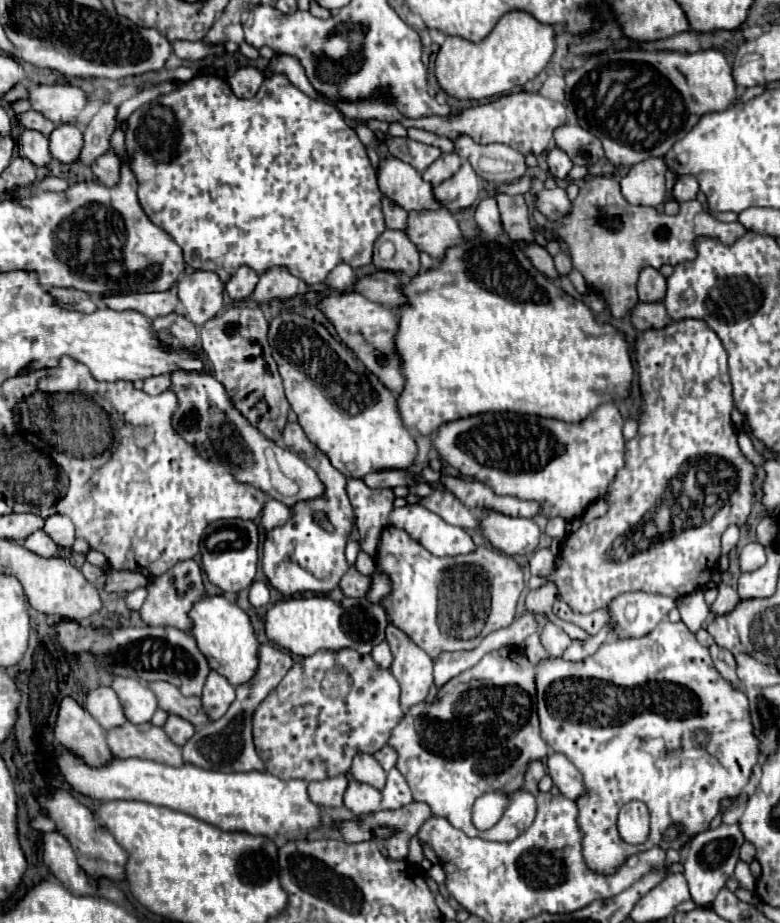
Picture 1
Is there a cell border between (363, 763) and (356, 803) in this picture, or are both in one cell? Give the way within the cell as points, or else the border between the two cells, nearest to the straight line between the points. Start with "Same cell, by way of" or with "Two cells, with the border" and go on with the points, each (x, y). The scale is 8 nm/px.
Two cells, with the border (350, 776), (354, 778), (354, 780), (357, 780), (358, 782), (370, 784), (370, 786), (374, 786), (374, 788), (377, 788), (378, 790), (382, 791)

